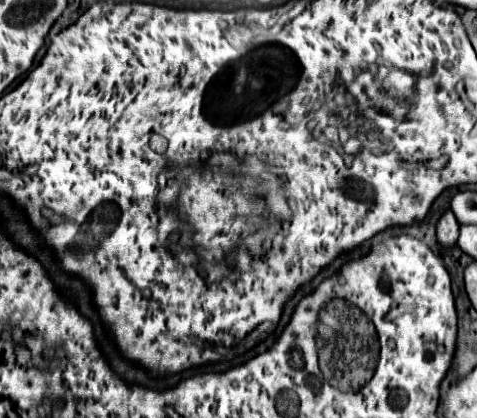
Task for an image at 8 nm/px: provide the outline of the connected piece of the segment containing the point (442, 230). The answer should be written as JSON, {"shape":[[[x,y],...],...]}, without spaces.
{"shape":[[[446,211],[440,221],[438,221],[438,227],[436,227],[436,235],[438,235],[438,241],[440,245],[444,247],[454,247],[456,241],[458,241],[458,221],[454,217],[452,211]]]}

